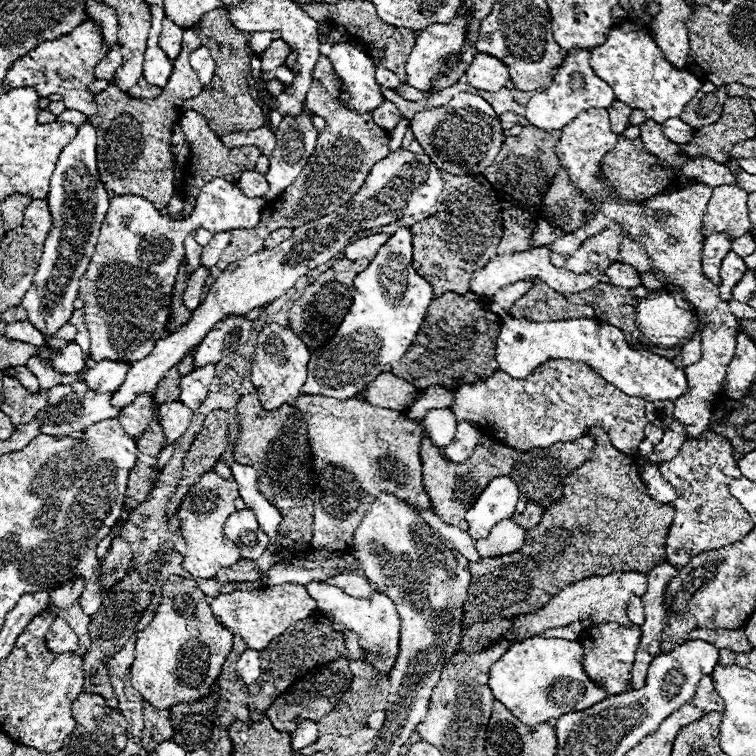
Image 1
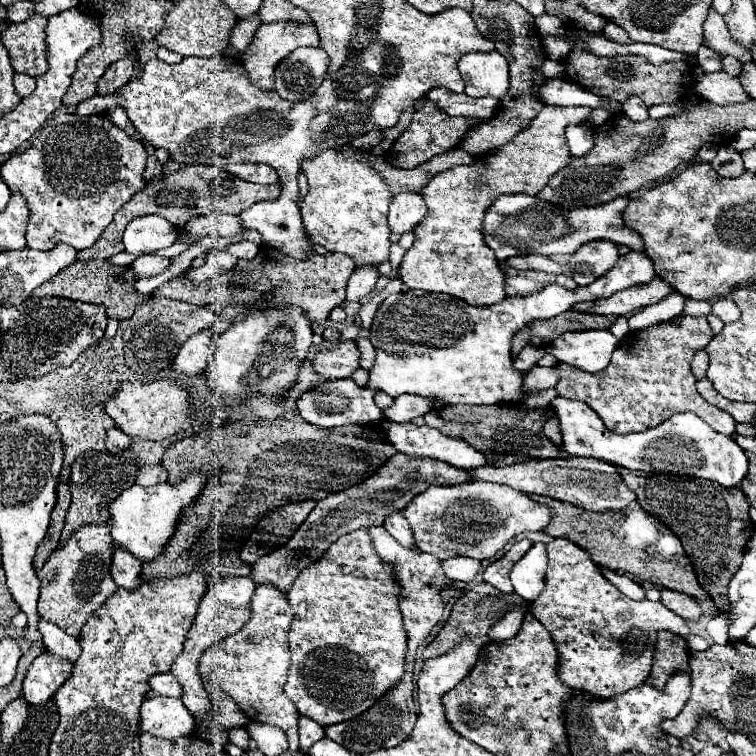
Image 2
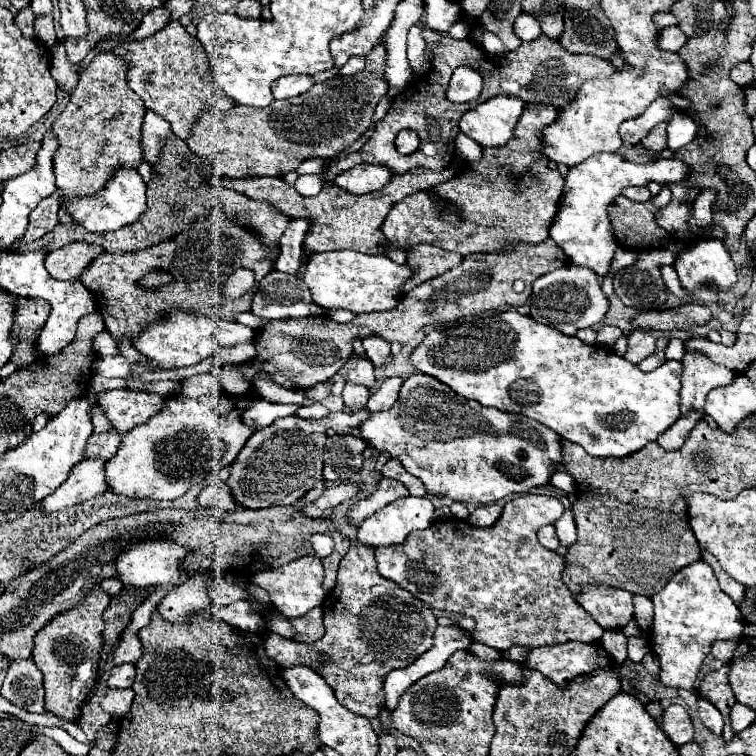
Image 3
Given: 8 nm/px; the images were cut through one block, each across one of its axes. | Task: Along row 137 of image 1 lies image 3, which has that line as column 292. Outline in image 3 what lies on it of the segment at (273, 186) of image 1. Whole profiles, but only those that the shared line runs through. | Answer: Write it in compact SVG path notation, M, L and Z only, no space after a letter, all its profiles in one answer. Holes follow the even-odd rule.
M272 270L266 278L260 280L254 300L252 300L252 314L267 320L310 317L316 316L316 312L324 314L326 310L312 302L310 290L308 286L304 286L304 280L292 274L278 272L278 270Z

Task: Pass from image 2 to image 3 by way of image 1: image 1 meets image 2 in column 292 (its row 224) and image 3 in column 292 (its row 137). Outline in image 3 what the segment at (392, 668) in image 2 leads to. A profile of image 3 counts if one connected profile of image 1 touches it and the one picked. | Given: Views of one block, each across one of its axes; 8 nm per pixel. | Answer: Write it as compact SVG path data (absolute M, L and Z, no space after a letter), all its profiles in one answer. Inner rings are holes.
M304 556L304 558L296 558L284 566L272 568L272 570L264 570L264 572L256 572L250 578L254 584L260 584L268 590L272 604L278 606L278 610L286 616L286 618L296 618L306 614L308 610L320 606L326 598L326 592L322 588L322 580L324 580L324 568L318 556Z

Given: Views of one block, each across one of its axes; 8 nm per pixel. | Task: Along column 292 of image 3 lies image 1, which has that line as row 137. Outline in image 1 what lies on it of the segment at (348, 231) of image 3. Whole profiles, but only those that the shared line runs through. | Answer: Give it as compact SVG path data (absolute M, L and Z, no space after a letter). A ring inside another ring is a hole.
M186 110L182 116L180 116L180 128L186 136L186 140L190 142L190 154L192 158L188 160L186 164L186 170L184 170L184 210L182 210L182 216L190 216L192 214L192 208L194 208L194 200L198 198L200 194L200 188L214 180L214 178L226 178L230 182L236 182L240 178L240 174L244 170L254 170L256 166L256 160L260 158L260 148L258 146L240 146L240 148L226 148L220 138L210 130L206 118L196 112L196 110Z

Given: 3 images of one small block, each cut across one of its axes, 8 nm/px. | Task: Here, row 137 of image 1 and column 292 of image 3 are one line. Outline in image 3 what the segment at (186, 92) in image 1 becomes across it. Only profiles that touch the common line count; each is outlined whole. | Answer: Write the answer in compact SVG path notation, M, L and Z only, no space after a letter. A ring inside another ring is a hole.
M384 44L374 46L366 56L366 68L354 76L334 76L322 84L314 84L308 92L288 98L288 100L274 100L266 108L248 108L248 106L234 106L228 112L208 110L202 118L196 120L192 126L192 136L186 140L188 148L206 160L212 162L214 176L226 178L248 178L248 176L284 176L286 172L296 170L308 158L334 158L336 154L350 148L370 126L376 104L388 92L388 82L384 76L386 70L386 48Z

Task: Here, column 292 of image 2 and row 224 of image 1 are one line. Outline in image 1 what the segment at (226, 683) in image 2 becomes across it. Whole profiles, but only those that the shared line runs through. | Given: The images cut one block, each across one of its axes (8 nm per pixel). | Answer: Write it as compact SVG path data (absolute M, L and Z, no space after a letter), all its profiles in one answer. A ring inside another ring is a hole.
M716 186L702 222L704 238L708 238L712 232L724 232L734 240L748 232L752 226L748 218L746 198L748 192L738 186ZM618 224L608 226L602 234L588 238L572 258L566 260L566 270L574 274L584 274L588 270L598 270L606 274L606 268L614 262L626 262L634 266L638 272L650 268L648 254L644 252L642 244L626 238Z

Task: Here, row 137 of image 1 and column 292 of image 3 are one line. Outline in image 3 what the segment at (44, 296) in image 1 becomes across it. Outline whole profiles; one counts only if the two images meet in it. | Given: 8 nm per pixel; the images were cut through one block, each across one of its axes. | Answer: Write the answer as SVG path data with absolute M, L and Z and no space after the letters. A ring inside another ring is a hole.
M282 76L272 84L272 96L274 100L286 100L306 92L312 84L310 76Z

